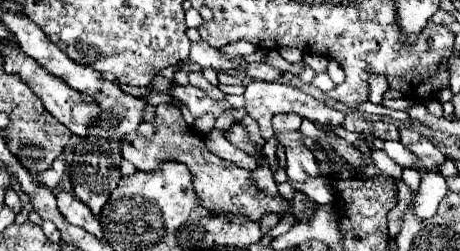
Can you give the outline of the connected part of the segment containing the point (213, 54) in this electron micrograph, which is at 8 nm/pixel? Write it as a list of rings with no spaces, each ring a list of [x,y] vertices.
[[[192,43],[190,61],[198,63],[204,69],[206,67],[212,67],[216,71],[228,71],[228,69],[234,69],[236,67],[234,61],[228,61],[218,49],[210,47],[208,43]]]

